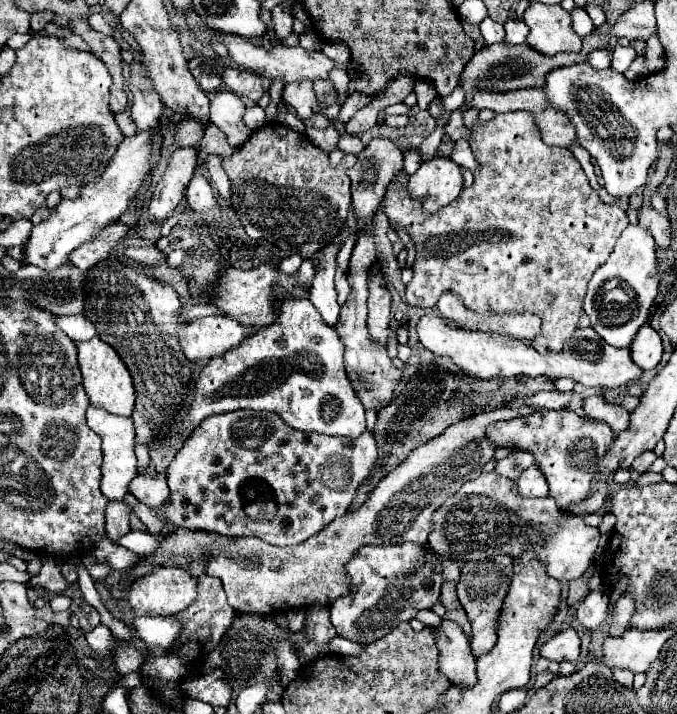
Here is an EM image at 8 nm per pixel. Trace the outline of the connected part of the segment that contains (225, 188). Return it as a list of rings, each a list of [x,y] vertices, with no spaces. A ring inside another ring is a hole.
[[[212,154],[208,158],[208,178],[210,178],[212,186],[218,190],[220,198],[230,202],[230,182],[228,182],[226,172],[222,170],[222,158],[216,154]]]

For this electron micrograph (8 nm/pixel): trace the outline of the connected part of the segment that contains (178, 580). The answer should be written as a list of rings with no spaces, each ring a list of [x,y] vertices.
[[[152,568],[148,574],[134,580],[130,586],[130,606],[138,616],[168,616],[174,612],[180,612],[182,608],[188,608],[188,604],[194,602],[196,596],[196,578],[190,576],[182,568]]]

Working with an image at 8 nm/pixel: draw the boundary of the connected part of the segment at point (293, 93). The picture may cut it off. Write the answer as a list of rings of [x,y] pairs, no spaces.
[[[300,80],[300,82],[290,82],[286,84],[282,92],[282,100],[294,108],[294,112],[302,118],[308,120],[312,118],[312,106],[314,106],[314,90],[312,90],[312,80]]]

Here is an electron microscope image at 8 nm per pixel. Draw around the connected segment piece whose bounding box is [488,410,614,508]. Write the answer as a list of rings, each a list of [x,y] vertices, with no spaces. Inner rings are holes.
[[[546,410],[496,424],[488,432],[488,440],[506,448],[512,446],[518,450],[532,450],[536,464],[546,474],[550,496],[560,508],[568,508],[584,502],[590,496],[592,482],[598,476],[598,464],[606,456],[614,434],[610,432],[608,424],[594,418],[580,418],[572,410]]]

